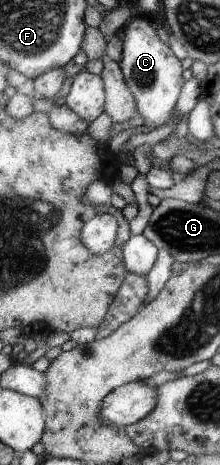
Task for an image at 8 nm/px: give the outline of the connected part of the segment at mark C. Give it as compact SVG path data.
M144 17L130 20L120 32L123 40L120 66L130 90L138 103L137 115L144 120L143 130L149 131L172 121L172 112L176 108L186 80L182 76L181 60L176 56L170 44L158 36L154 26Z

